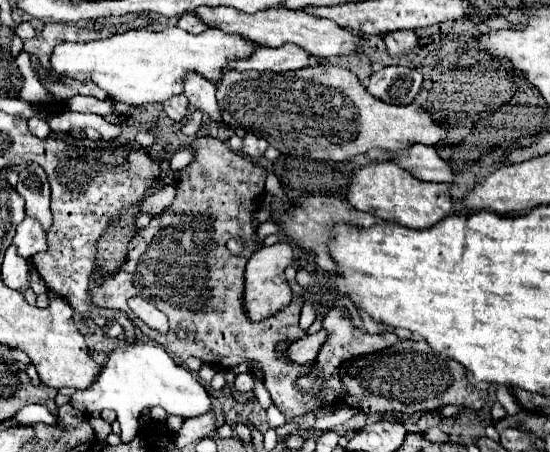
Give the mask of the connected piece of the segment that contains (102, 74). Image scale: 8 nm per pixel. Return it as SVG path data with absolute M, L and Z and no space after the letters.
M178 26L166 30L128 30L110 38L92 42L60 42L56 44L50 70L44 76L52 80L78 80L98 84L112 100L130 106L164 102L172 94L182 92L182 78L188 70L202 74L208 80L220 80L228 60L246 58L254 50L250 40L240 40L236 34L226 34L218 28L208 28L202 34L190 34Z

